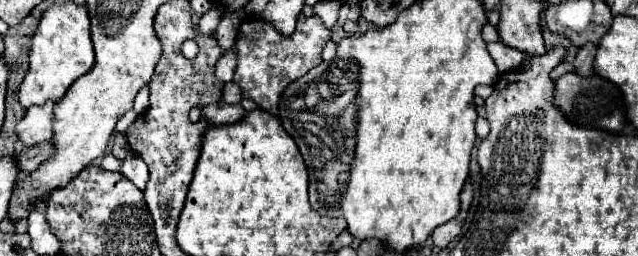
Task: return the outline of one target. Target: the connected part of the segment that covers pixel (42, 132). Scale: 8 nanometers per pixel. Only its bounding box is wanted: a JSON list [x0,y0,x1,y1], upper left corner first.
[16,102,54,146]

